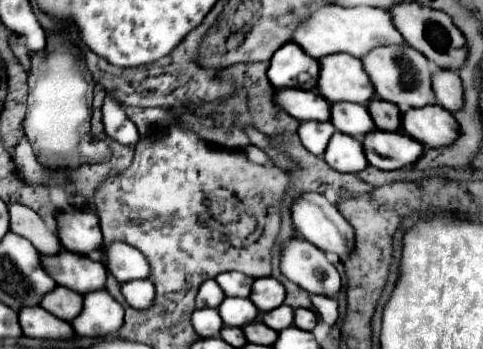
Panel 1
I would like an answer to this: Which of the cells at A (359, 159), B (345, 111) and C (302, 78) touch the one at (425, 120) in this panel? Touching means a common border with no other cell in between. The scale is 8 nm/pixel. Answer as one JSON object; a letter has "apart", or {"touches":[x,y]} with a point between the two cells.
{"A":"apart","B":"apart","C":"apart"}

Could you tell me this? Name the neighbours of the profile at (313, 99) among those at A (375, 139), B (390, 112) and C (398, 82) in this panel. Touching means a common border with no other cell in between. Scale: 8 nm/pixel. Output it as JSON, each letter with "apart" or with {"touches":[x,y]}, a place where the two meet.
{"A":"apart","B":"apart","C":"apart"}

